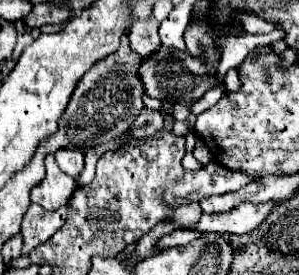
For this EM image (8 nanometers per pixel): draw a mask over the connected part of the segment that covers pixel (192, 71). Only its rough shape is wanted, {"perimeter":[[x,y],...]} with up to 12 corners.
{"perimeter":[[161,46],[137,78],[149,98],[199,102],[217,78],[221,46],[201,54]]}

